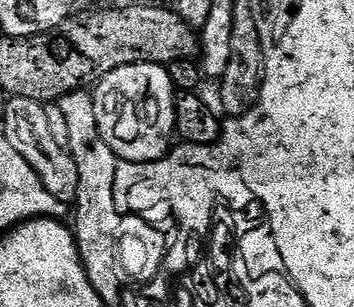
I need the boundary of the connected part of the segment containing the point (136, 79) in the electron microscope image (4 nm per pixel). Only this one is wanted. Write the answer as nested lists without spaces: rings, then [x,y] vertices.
[[[136,63],[121,67],[100,80],[92,94],[100,139],[110,146],[119,161],[144,163],[165,157],[177,129],[176,89],[165,65]]]

